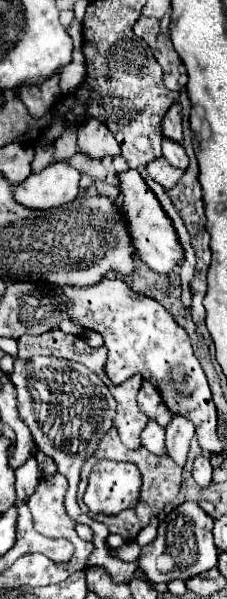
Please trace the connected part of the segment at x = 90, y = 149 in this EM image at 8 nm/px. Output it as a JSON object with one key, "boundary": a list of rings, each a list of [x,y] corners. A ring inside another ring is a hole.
{"boundary":[[[89,119],[79,127],[79,149],[93,159],[119,155],[119,143],[115,141],[113,133],[97,119]]]}

